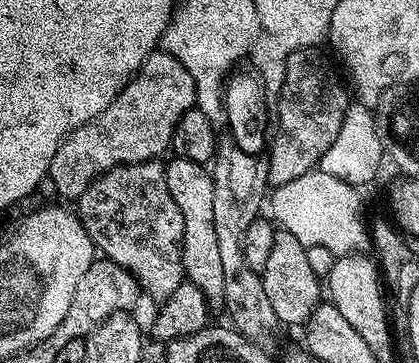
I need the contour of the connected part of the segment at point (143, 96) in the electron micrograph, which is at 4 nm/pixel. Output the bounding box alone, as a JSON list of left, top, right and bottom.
[48,52,197,202]

